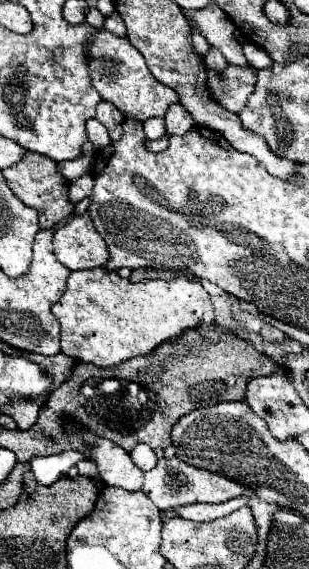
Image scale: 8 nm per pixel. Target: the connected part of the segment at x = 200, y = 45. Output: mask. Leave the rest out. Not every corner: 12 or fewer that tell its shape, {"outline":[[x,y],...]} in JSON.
{"outline":[[191,29],[193,49],[205,59],[207,55],[207,41],[199,37],[195,29]]}

